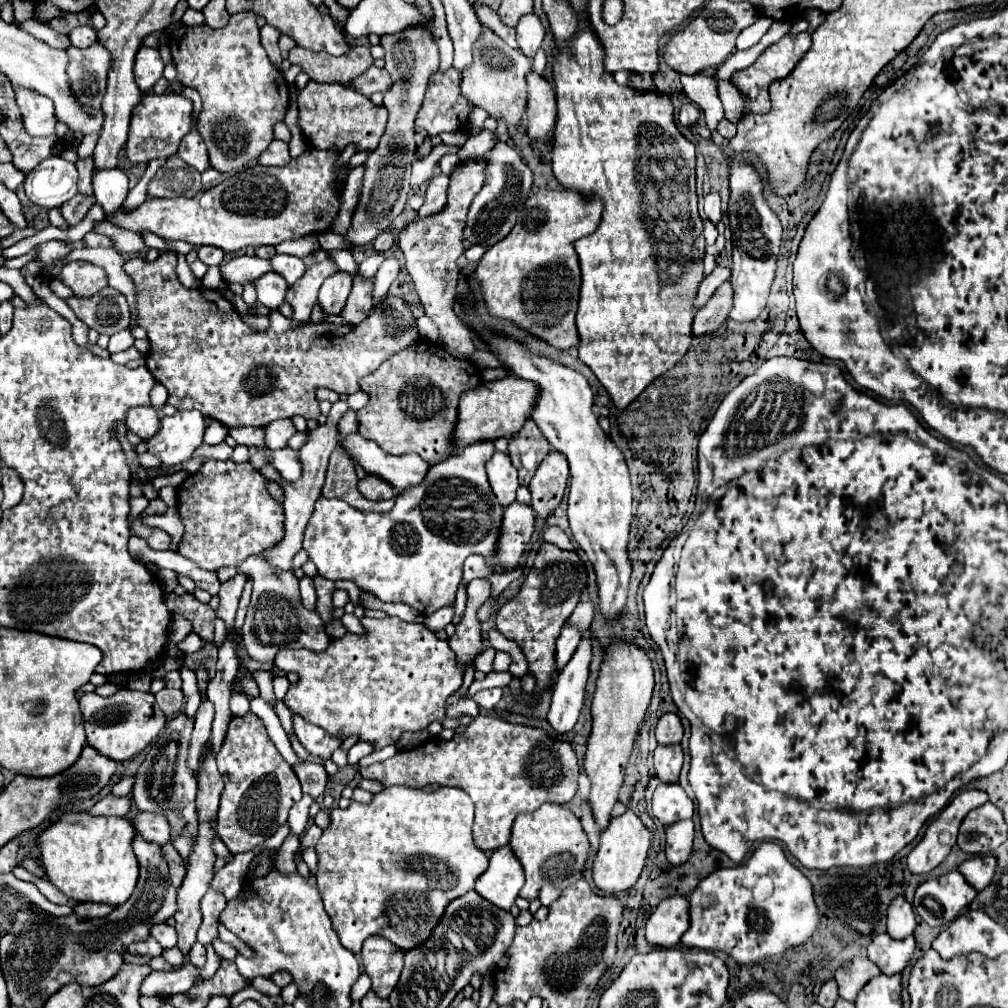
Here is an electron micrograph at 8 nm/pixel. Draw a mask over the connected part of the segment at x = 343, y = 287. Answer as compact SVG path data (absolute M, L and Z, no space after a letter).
M334 272L328 276L318 294L318 306L324 314L340 314L352 290L352 278L346 272Z

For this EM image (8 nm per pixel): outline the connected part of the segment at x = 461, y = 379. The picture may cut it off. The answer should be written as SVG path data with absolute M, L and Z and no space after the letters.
M418 340L390 356L376 372L360 378L360 390L368 392L370 400L358 412L358 432L388 454L416 452L428 464L436 464L454 454L450 436L456 422L458 398L464 390L474 390L478 384L480 376L474 374L472 362L456 360L442 346Z

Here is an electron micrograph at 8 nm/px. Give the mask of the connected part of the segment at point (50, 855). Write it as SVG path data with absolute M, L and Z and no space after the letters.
M88 812L64 814L36 840L46 878L68 898L112 906L124 904L138 880L138 860L132 852L134 832L126 818L90 816Z

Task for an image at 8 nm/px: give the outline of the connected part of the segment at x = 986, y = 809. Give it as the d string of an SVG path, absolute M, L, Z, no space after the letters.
M986 802L984 806L972 810L960 826L958 846L968 854L986 854L996 850L1006 840L1006 822L1002 812Z

